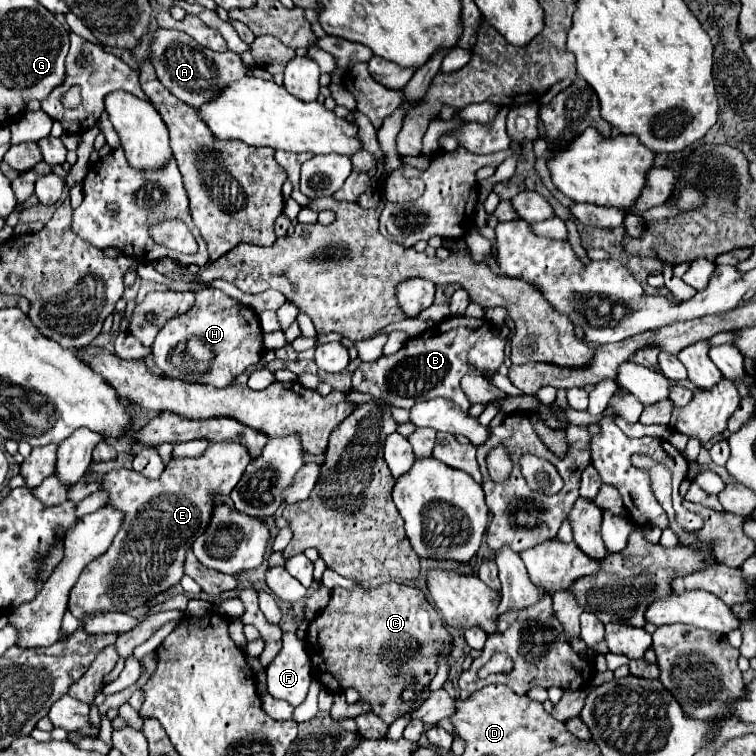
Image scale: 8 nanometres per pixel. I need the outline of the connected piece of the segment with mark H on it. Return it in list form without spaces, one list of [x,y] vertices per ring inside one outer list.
[[[199,289],[193,293],[193,307],[171,319],[155,337],[151,347],[155,365],[167,377],[187,379],[201,377],[201,383],[225,387],[235,381],[239,373],[257,365],[263,357],[263,331],[257,313],[241,301],[225,295],[219,289]]]

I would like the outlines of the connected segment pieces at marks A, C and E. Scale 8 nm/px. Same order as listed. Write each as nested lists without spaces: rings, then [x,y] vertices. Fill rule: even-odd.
[[[161,27],[153,35],[149,61],[155,67],[155,75],[163,83],[163,87],[167,87],[171,95],[175,95],[177,99],[193,107],[199,107],[207,99],[211,99],[211,95],[215,95],[219,87],[225,87],[235,79],[251,75],[249,67],[241,61],[239,55],[231,51],[225,53],[207,51],[205,47],[199,47],[189,35],[175,29],[161,29]]]
[[[385,583],[373,589],[361,585],[353,589],[335,587],[329,605],[311,621],[307,631],[307,643],[317,643],[325,661],[323,685],[333,693],[355,687],[361,699],[367,699],[375,707],[373,713],[387,725],[413,709],[413,703],[437,673],[439,657],[451,655],[453,641],[451,631],[425,593],[399,583]],[[411,681],[415,683],[415,695],[405,703],[401,693]]]
[[[211,443],[201,457],[171,459],[159,479],[147,479],[125,467],[107,471],[99,489],[109,493],[107,505],[123,513],[123,527],[111,547],[83,569],[67,609],[83,621],[93,613],[143,607],[157,593],[175,587],[185,575],[185,557],[193,539],[209,527],[217,505],[215,495],[229,495],[249,461],[247,449],[239,443]]]

